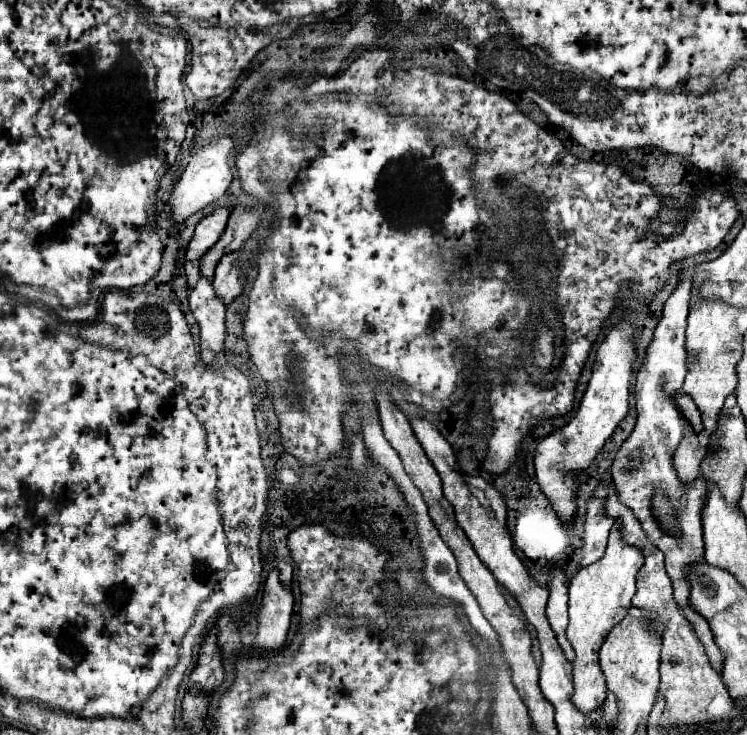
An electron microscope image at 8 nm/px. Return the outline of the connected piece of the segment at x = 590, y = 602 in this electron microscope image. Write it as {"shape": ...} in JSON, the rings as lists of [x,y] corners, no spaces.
{"shape":[[[620,521],[614,523],[610,537],[608,537],[608,547],[602,559],[596,563],[580,569],[568,589],[568,615],[570,623],[566,629],[566,637],[570,645],[574,647],[576,661],[574,661],[574,705],[584,713],[590,715],[594,709],[598,709],[604,699],[606,699],[606,681],[602,675],[602,669],[598,665],[598,649],[602,647],[606,635],[612,631],[616,623],[624,619],[624,615],[630,609],[630,599],[636,591],[636,573],[644,565],[644,555],[640,553],[638,547],[628,545],[622,539],[620,531]]]}

